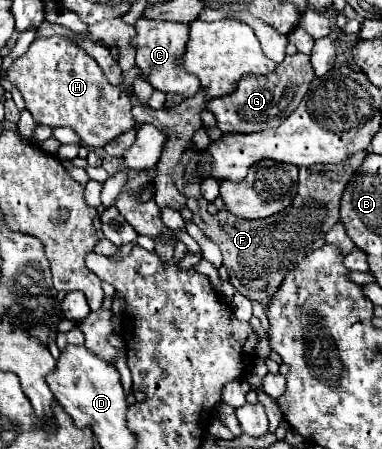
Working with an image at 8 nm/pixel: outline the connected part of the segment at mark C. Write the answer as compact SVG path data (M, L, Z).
M139 18L135 22L135 36L133 36L133 48L135 48L135 64L143 70L147 76L147 82L165 94L181 94L183 98L191 98L201 88L199 78L195 74L189 74L183 68L183 56L185 46L189 40L189 24L183 22L163 22L163 20L151 20L151 18Z

